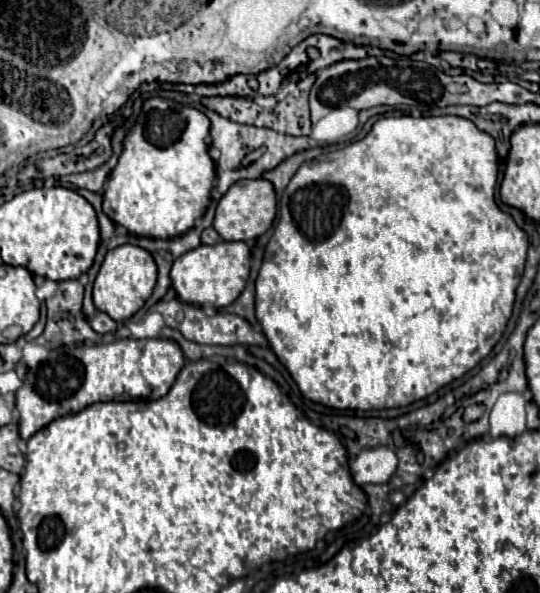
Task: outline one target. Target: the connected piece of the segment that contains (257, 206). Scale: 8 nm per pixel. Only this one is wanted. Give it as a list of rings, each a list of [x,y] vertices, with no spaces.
[[[254,178],[254,180],[238,180],[234,182],[228,192],[220,198],[216,216],[214,216],[214,230],[224,238],[224,240],[254,240],[260,234],[264,234],[276,216],[276,194],[274,186],[264,180],[264,178]]]

